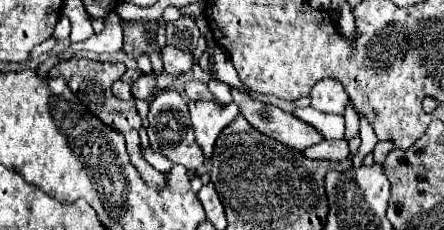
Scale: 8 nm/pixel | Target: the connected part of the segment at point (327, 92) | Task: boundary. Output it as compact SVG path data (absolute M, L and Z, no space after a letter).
M321 79L311 89L311 105L317 111L343 115L347 101L349 101L349 95L345 93L343 85L337 79Z

